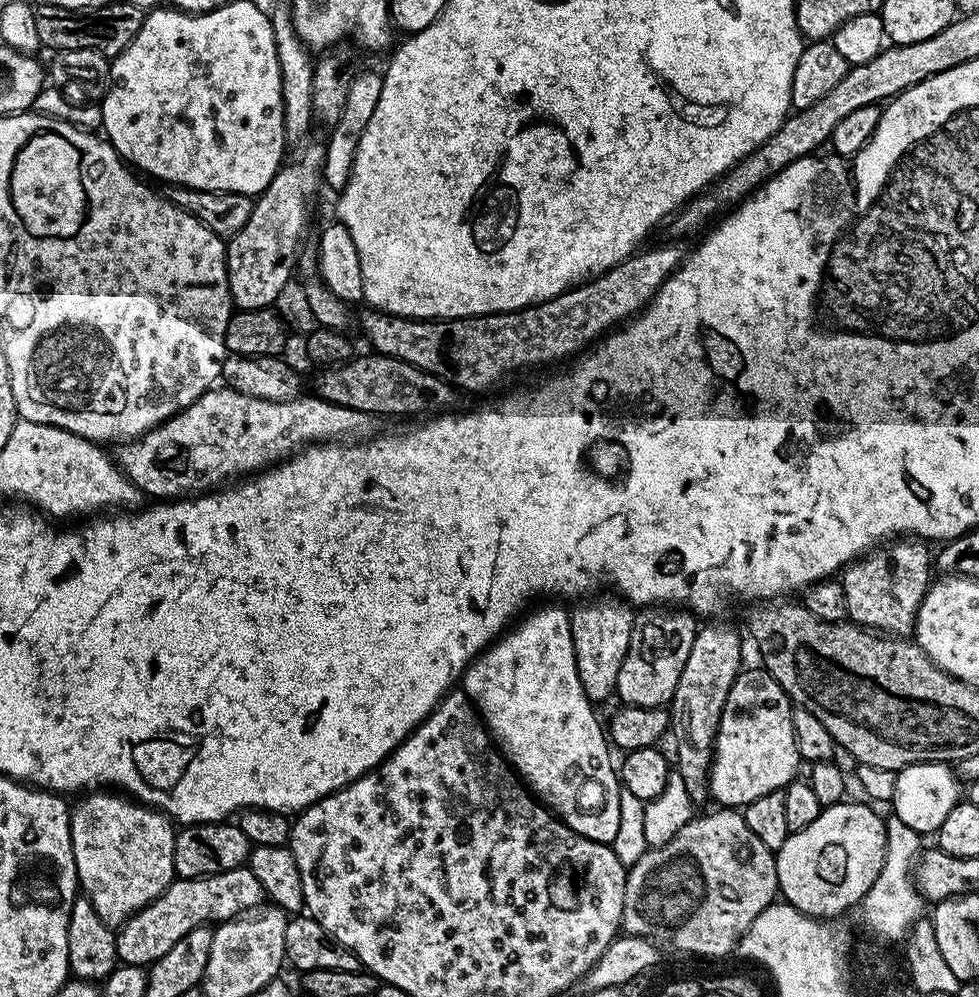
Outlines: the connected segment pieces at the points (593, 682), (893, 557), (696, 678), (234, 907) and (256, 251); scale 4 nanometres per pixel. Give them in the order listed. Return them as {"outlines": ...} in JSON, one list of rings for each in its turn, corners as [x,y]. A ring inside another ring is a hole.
{"outlines":[[[[600,596],[589,604],[578,605],[570,612],[578,678],[582,682],[582,690],[593,702],[604,700],[615,693],[618,670],[622,670],[622,662],[632,637],[633,609],[623,599],[612,596]]],[[[896,538],[847,565],[842,572],[847,619],[880,634],[911,637],[920,604],[930,587],[928,571],[934,568],[934,556],[928,548],[919,538]]],[[[708,622],[708,624],[699,629],[694,638],[694,646],[690,646],[690,658],[686,658],[686,666],[682,666],[682,678],[678,678],[678,686],[676,687],[676,693],[672,695],[670,701],[670,732],[674,737],[676,735],[676,760],[674,756],[674,768],[679,772],[682,782],[686,782],[686,794],[690,794],[693,805],[700,806],[700,803],[705,799],[706,801],[710,796],[710,773],[712,770],[712,754],[716,746],[716,731],[720,725],[720,719],[722,718],[722,710],[726,706],[726,698],[730,694],[730,686],[734,686],[737,676],[742,671],[742,665],[740,665],[740,636],[731,628],[728,624],[716,624],[720,622]]],[[[247,866],[219,872],[213,876],[199,876],[193,880],[173,879],[172,885],[158,899],[149,902],[120,925],[116,932],[119,963],[150,966],[190,930],[212,922],[208,920],[235,920],[261,907],[265,900],[258,878],[254,878]]],[[[320,142],[301,147],[300,157],[293,164],[285,163],[279,168],[263,192],[255,197],[250,222],[227,241],[228,289],[237,309],[272,308],[283,294],[288,279],[293,279],[297,255],[302,248],[300,239],[312,216],[312,199],[316,196],[316,187],[322,184],[324,151],[325,145]]]]}

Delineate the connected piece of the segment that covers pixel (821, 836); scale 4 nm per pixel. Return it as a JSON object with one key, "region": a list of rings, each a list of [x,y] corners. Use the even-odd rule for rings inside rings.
{"region":[[[841,802],[839,804],[829,804],[818,814],[818,818],[814,818],[814,822],[810,822],[810,826],[806,826],[806,830],[798,830],[793,832],[786,838],[786,842],[782,842],[782,846],[775,849],[775,858],[777,864],[777,882],[779,884],[779,895],[783,897],[787,903],[794,905],[799,912],[806,913],[807,916],[815,916],[817,918],[840,918],[847,908],[855,909],[857,905],[863,901],[865,894],[870,890],[870,886],[874,886],[874,882],[878,878],[878,874],[884,865],[886,858],[886,850],[888,849],[888,825],[885,817],[879,816],[875,812],[873,805],[868,802],[864,804],[848,804],[849,802]]]}

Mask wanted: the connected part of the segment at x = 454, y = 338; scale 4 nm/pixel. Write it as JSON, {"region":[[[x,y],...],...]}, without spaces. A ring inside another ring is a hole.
{"region":[[[668,244],[665,248],[650,249],[644,260],[636,259],[629,258],[587,282],[577,283],[552,300],[543,300],[518,312],[467,316],[461,320],[412,320],[409,316],[395,316],[368,306],[360,316],[360,324],[365,338],[379,355],[410,362],[423,372],[447,380],[457,390],[488,392],[523,368],[556,364],[567,356],[583,353],[609,330],[635,317],[642,302],[647,301],[666,274],[679,265],[682,252]]]}

